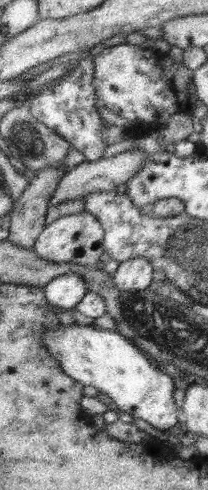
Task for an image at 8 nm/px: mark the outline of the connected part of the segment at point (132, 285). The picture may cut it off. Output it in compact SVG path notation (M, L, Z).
M134 258L121 262L113 275L114 283L123 292L147 290L152 283L155 267L146 258Z

